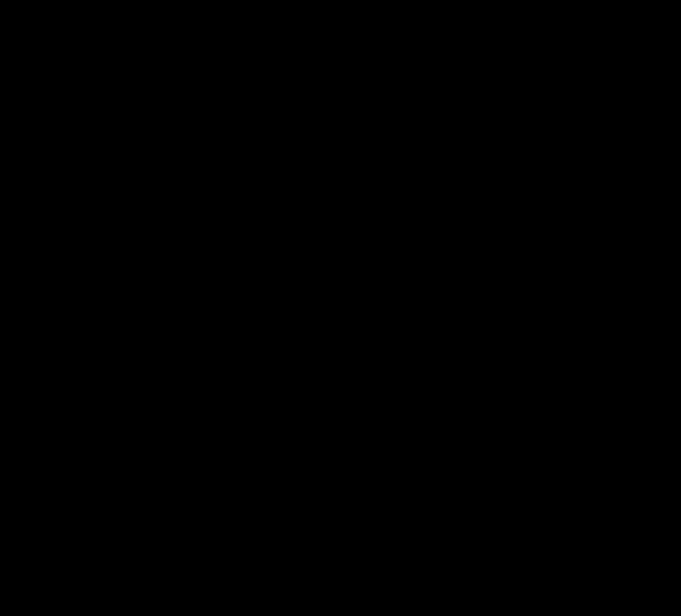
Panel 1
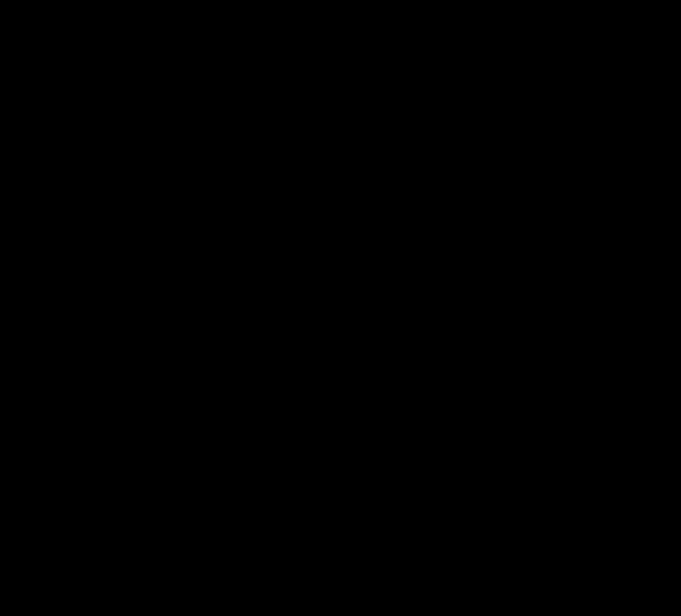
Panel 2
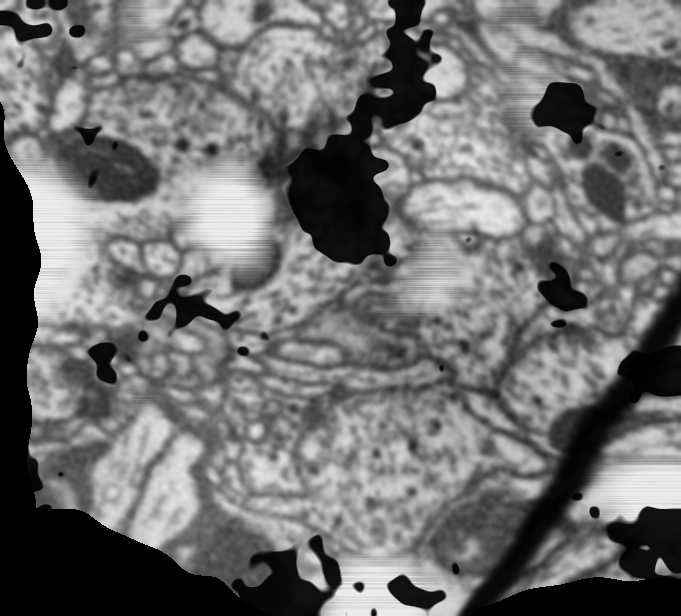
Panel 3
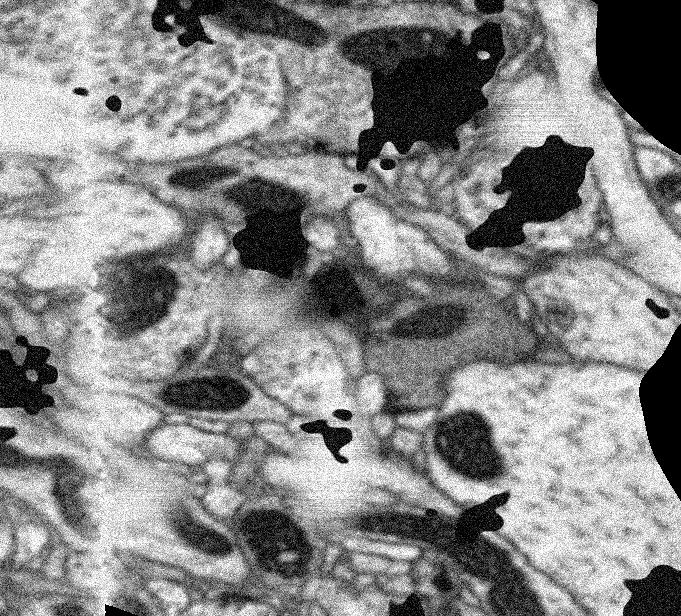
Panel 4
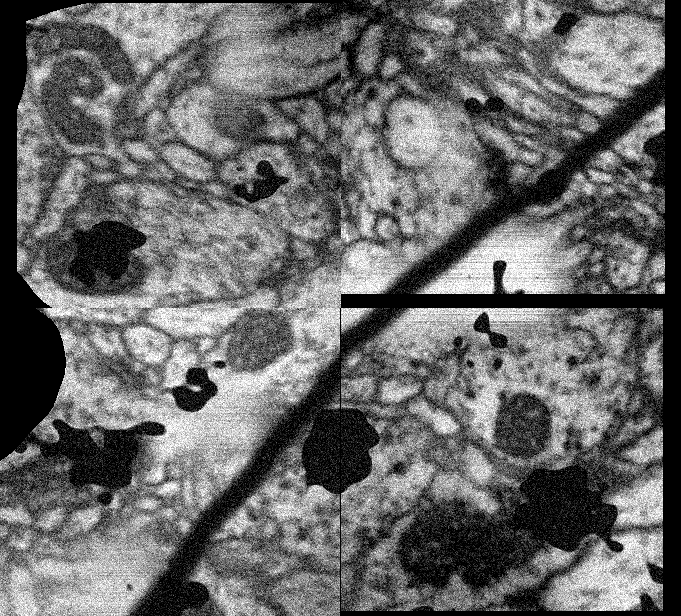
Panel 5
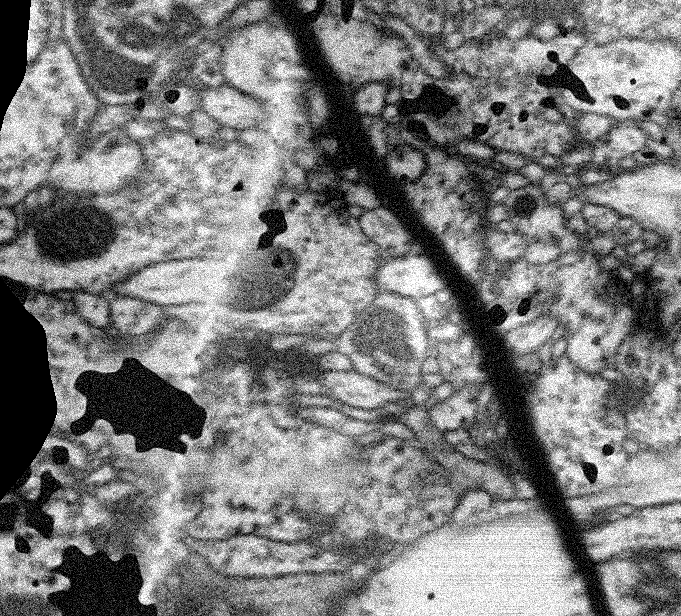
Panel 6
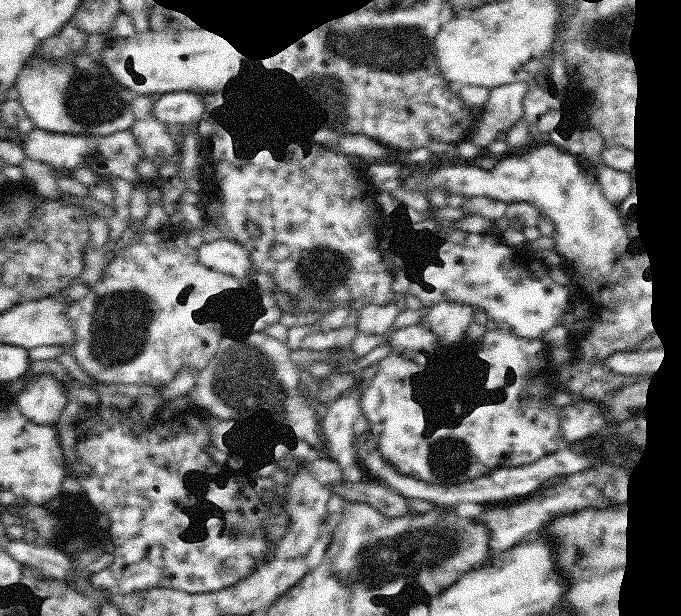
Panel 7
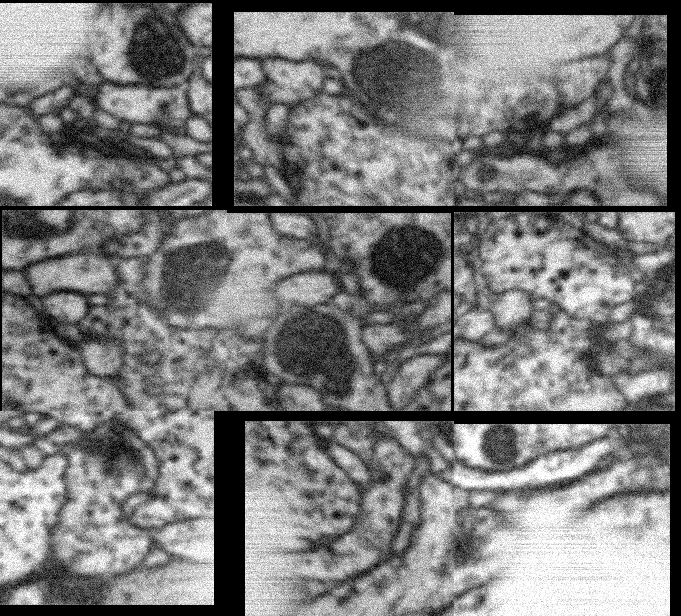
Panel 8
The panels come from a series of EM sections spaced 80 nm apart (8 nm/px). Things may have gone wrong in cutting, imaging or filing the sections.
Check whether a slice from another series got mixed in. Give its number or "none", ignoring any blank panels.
4

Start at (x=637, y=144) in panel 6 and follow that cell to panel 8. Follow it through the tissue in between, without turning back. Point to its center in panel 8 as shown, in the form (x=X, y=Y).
(x=577, y=81)

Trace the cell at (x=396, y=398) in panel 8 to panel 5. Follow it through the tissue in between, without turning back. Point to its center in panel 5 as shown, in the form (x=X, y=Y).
(x=394, y=391)

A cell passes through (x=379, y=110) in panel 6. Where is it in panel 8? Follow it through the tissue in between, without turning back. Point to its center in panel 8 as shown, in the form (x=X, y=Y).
(x=286, y=82)

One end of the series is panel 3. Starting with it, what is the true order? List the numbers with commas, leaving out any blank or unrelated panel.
3, 5, 6, 7, 8

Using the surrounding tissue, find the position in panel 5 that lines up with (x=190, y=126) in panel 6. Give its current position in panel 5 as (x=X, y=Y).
(x=165, y=175)

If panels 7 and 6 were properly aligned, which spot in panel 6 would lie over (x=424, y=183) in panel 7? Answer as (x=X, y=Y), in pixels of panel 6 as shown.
(x=537, y=192)

